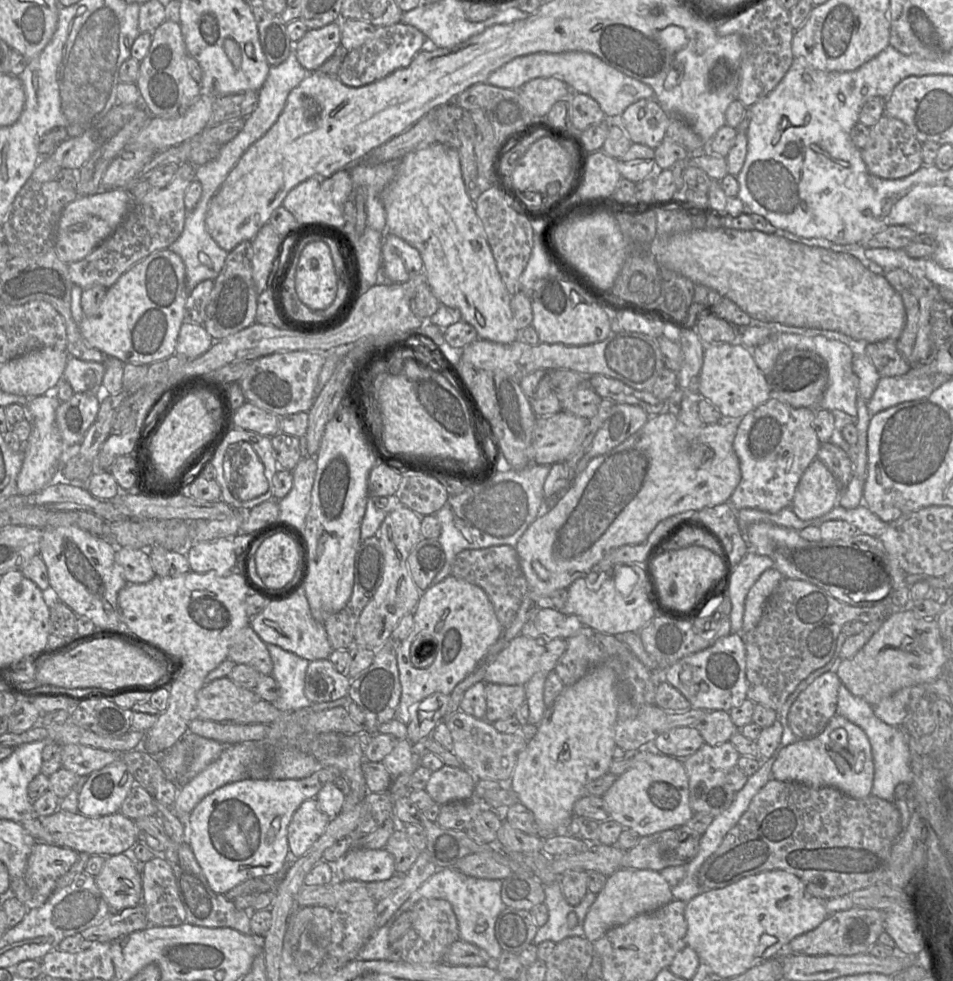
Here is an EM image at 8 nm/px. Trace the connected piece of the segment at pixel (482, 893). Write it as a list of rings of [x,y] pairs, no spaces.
[[[455,866],[447,867],[438,869],[414,893],[412,893],[399,909],[400,913],[411,910],[412,907],[423,898],[447,900],[452,905],[458,921],[459,939],[483,949],[488,956],[488,964],[492,964],[492,962],[497,962],[503,951],[495,937],[496,919],[500,912],[506,908],[501,899],[501,887],[502,880],[474,878],[463,874]]]

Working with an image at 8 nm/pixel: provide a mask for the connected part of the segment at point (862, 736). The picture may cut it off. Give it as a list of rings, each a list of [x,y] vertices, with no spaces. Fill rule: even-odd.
[[[836,714],[824,730],[809,739],[799,739],[781,749],[771,777],[778,781],[795,781],[813,787],[834,787],[854,799],[871,795],[874,763],[865,732],[845,717]]]

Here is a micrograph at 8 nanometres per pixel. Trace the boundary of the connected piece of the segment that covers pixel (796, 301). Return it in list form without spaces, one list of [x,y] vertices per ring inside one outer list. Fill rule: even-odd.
[[[719,227],[673,235],[656,234],[651,252],[660,267],[730,299],[752,319],[842,333],[867,344],[898,339],[906,312],[900,293],[857,258],[774,234]]]

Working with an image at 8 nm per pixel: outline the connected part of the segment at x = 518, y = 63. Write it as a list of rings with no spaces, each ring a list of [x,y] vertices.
[[[584,51],[537,52],[519,56],[493,71],[486,83],[499,88],[520,89],[530,80],[547,77],[558,78],[564,81],[573,92],[593,98],[605,116],[622,115],[629,105],[640,99],[654,97],[654,91],[649,85],[625,75],[596,55]]]

